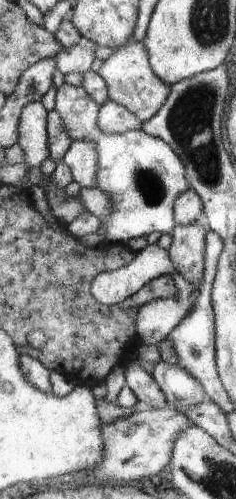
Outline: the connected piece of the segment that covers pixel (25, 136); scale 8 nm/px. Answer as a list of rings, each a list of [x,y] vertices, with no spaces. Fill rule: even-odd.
[[[34,101],[23,110],[19,145],[25,150],[27,162],[37,167],[51,157],[48,136],[48,109],[42,101]]]

